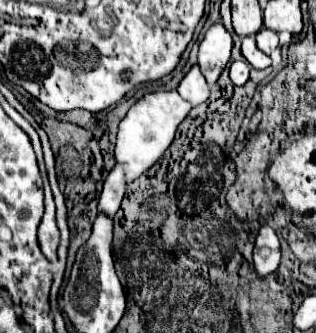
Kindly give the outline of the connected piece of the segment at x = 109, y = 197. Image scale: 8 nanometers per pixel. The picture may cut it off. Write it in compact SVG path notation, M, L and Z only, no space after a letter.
M114 167L104 181L104 187L102 187L102 193L98 199L98 213L114 217L114 213L120 209L124 191L126 191L126 183L122 183L122 171L118 171L118 167Z

